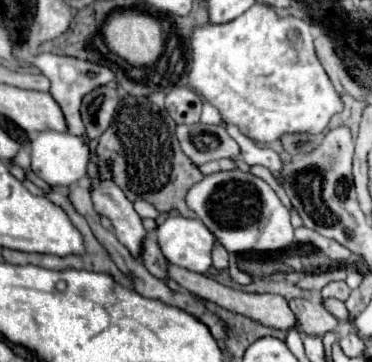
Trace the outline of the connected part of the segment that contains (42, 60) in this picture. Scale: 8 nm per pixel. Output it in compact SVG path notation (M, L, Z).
M39 54L39 56L33 58L33 64L51 80L51 92L49 94L55 98L55 102L63 110L63 116L65 116L65 122L67 122L67 132L73 134L73 136L85 138L85 126L83 126L81 116L79 116L81 100L83 100L83 96L87 92L113 82L115 80L115 72L109 70L107 66L95 64L91 60L79 60L79 58L57 56L57 54Z

